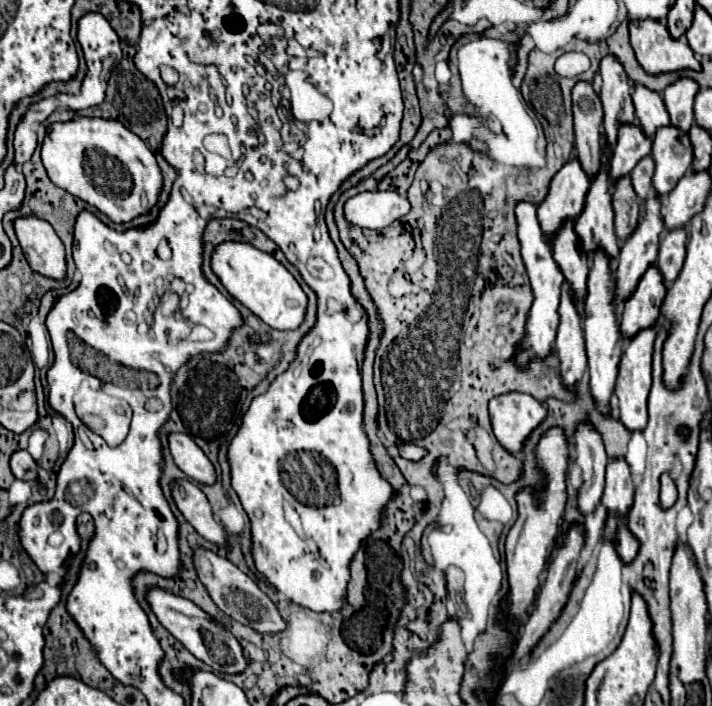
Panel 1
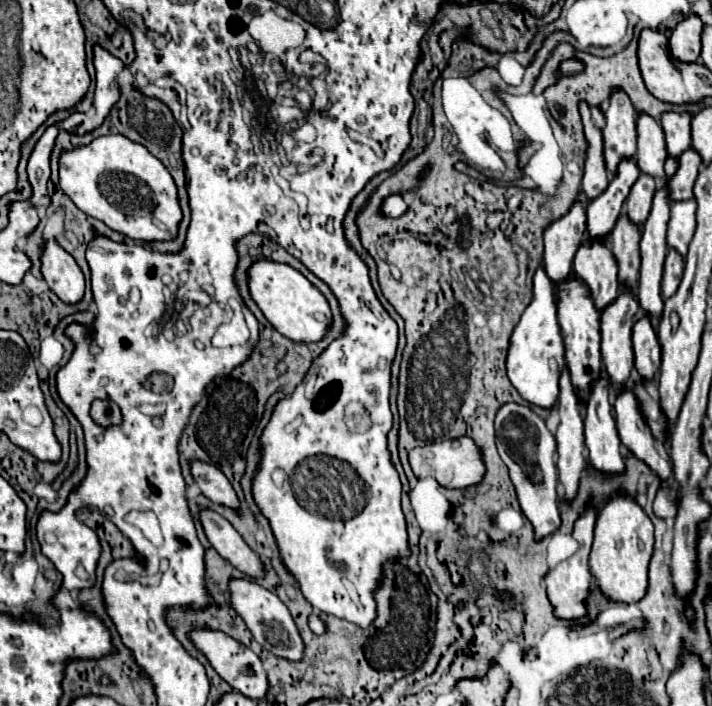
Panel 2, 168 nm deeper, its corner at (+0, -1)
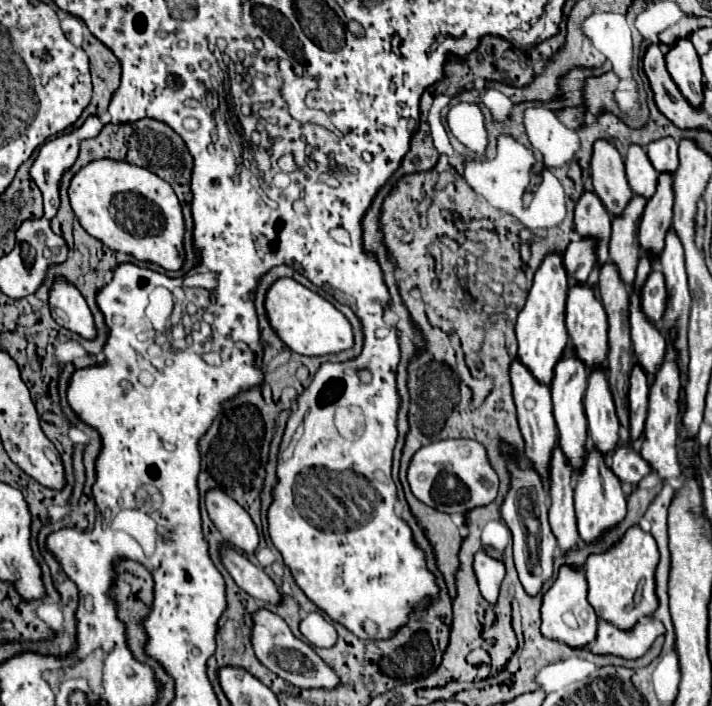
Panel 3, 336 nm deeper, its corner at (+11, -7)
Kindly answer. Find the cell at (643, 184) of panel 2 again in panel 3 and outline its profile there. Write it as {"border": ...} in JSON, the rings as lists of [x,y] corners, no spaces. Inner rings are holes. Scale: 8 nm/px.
{"border":[[[633,196],[625,212],[613,218],[611,224],[611,242],[609,242],[609,258],[617,266],[621,280],[625,286],[633,286],[637,276],[637,256],[641,256],[641,246],[637,240],[637,228],[641,224],[641,216],[645,210],[645,198]]]}

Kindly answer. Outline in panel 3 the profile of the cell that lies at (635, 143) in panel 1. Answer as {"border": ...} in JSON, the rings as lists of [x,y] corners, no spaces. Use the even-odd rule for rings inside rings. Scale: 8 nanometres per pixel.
{"border":[[[581,238],[571,242],[563,256],[563,264],[571,284],[585,284],[595,268],[595,240]]]}

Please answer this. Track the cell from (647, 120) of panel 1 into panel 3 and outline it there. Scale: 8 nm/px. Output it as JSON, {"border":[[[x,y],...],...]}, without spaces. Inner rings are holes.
{"border":[[[635,144],[629,146],[625,168],[627,168],[627,180],[629,180],[629,186],[631,186],[633,194],[649,200],[655,194],[659,174],[653,168],[653,164],[649,162],[649,156],[647,156],[645,148],[635,146]]]}

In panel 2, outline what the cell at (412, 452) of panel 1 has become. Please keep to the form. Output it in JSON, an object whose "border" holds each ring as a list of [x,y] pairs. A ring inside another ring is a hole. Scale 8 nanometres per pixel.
{"border":[[[466,436],[458,440],[414,448],[408,452],[408,460],[418,478],[434,478],[444,488],[468,488],[472,484],[478,484],[484,474],[484,462],[480,458],[480,450],[472,442],[472,438]]]}

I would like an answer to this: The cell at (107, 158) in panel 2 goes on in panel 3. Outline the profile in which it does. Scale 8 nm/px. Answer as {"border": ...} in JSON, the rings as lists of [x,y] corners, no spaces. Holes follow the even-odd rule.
{"border":[[[95,160],[81,168],[69,188],[71,208],[79,224],[107,248],[125,252],[141,262],[153,262],[177,272],[185,260],[185,220],[173,188],[145,168],[115,160]]]}

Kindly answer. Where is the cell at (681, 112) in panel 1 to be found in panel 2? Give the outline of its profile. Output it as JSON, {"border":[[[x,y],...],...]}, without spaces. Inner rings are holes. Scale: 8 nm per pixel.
{"border":[[[664,112],[660,124],[666,134],[666,150],[670,156],[680,156],[692,144],[690,114],[688,112]]]}

